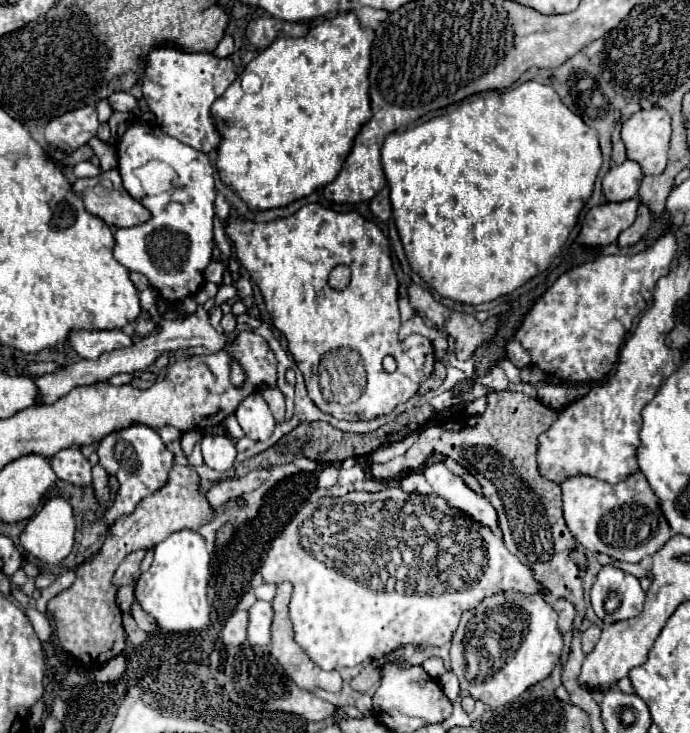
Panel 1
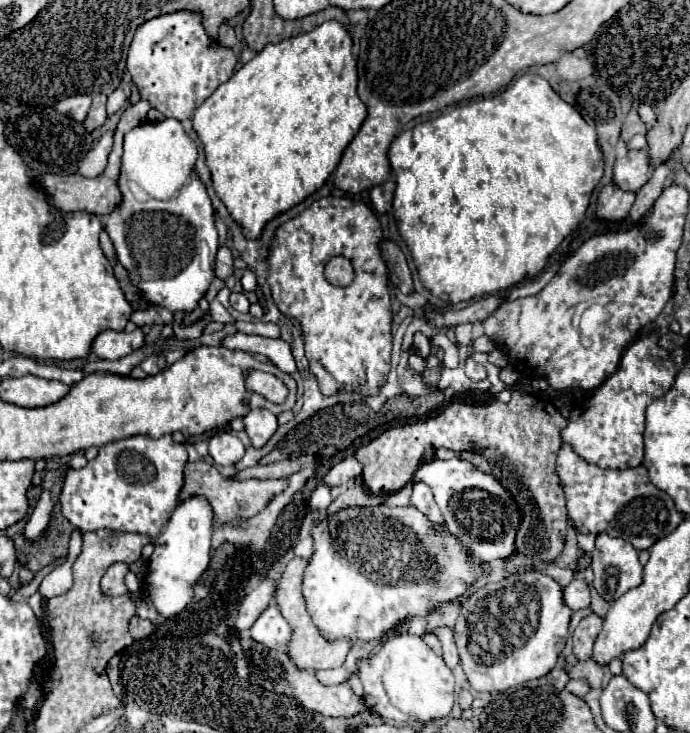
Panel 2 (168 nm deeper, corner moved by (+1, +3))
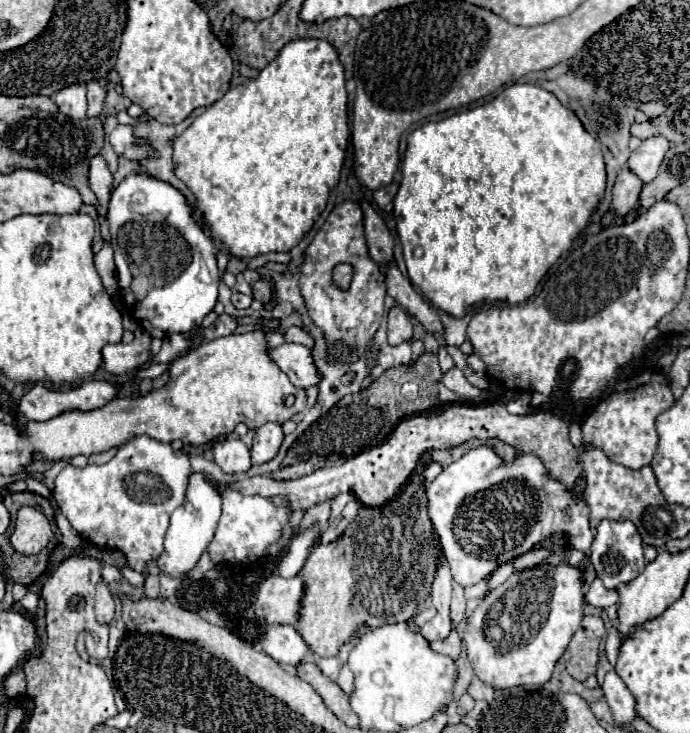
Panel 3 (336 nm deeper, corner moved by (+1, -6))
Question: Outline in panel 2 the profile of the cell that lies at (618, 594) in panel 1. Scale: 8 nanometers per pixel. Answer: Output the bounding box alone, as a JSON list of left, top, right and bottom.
[590,532,642,604]

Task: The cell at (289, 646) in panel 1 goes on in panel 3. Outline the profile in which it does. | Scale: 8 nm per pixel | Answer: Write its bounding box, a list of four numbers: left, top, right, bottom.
[296,475,436,657]

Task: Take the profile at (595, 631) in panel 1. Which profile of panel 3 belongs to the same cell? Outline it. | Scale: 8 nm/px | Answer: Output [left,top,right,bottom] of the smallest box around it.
[566,615,606,681]

